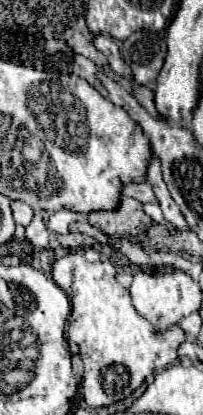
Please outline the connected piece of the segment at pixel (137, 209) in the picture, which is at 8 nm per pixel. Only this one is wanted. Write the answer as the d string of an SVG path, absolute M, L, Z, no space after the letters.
M122 197L120 207L114 211L90 213L88 223L112 239L128 237L132 243L138 243L144 233L154 225L154 221L144 213L142 203L132 197Z

